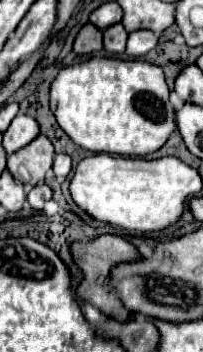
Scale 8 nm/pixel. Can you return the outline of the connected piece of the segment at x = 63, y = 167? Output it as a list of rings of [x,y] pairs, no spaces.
[[[65,153],[55,155],[55,159],[53,159],[53,173],[55,173],[59,179],[65,179],[69,171],[71,171],[71,157],[65,155]]]

